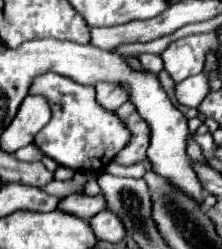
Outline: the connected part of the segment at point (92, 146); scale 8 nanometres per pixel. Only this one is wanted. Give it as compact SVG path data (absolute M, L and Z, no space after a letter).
M42 74L32 80L30 94L44 94L50 100L52 118L36 134L34 144L40 152L60 166L68 166L80 172L100 172L112 158L126 146L130 132L124 130L120 118L98 106L94 98L94 86L82 86L74 80L58 74Z

